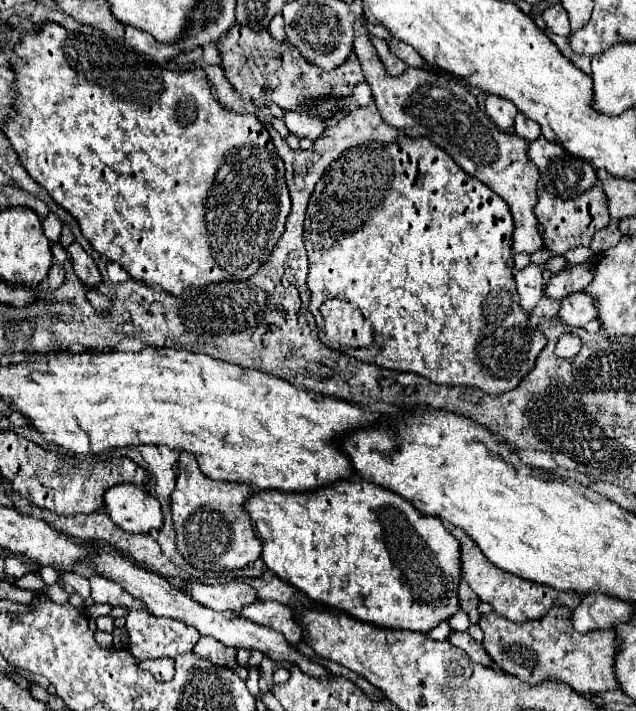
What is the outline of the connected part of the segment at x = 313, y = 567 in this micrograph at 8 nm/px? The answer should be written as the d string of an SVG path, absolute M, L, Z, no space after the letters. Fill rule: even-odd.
M341 479L335 481L331 485L325 485L321 489L315 491L301 491L301 493L287 493L287 491L255 491L251 493L251 497L245 503L245 511L251 517L251 525L255 529L255 535L259 537L263 551L261 551L261 559L265 561L265 565L283 581L287 581L289 585L297 587L301 593L305 593L309 599L323 603L331 609L339 609L349 613L351 617L357 617L359 621L367 621L373 625L381 625L381 627L391 627L391 629L409 629L409 631L429 631L433 629L437 623L447 621L459 607L457 607L457 587L459 579L461 579L461 569L459 569L459 541L443 527L441 519L435 515L423 515L419 513L409 501L405 501L401 495L379 487L375 483L363 481L363 479Z

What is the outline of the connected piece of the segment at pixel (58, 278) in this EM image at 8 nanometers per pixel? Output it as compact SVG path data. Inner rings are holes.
M53 263L51 269L49 269L49 277L47 277L49 287L51 287L51 289L57 289L57 287L63 283L63 279L65 279L65 271L63 271L63 267L57 265L57 263Z

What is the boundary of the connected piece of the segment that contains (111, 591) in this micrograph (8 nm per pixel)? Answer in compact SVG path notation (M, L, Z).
M93 575L91 579L91 597L95 603L109 603L113 607L127 607L131 609L145 609L145 605L131 597L127 591L123 591L117 583L101 577L101 575Z

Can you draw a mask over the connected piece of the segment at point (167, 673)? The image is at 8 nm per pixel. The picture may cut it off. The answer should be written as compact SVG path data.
M164 657L155 660L137 661L141 669L149 671L157 681L169 681L174 676L174 659Z

